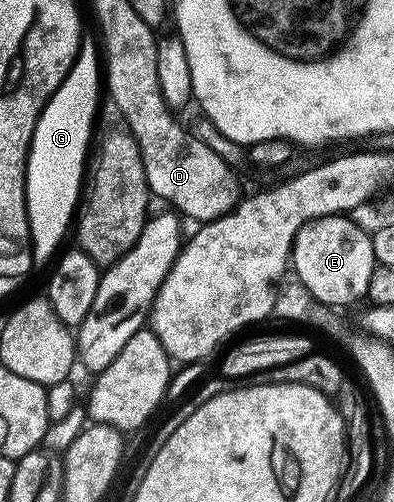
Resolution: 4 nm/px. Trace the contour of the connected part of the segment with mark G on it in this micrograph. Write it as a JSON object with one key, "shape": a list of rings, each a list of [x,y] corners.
{"shape":[[[88,32],[82,37],[82,44],[74,59],[72,69],[61,82],[57,92],[43,106],[42,114],[38,117],[37,126],[33,132],[33,140],[30,142],[30,152],[26,162],[26,211],[29,214],[30,251],[34,256],[35,265],[38,266],[47,262],[65,236],[69,224],[71,227],[80,200],[84,182],[84,158],[88,150],[100,88],[102,92],[102,76],[101,73],[99,76],[98,68],[100,72],[98,42],[97,39],[95,42],[93,36]]]}

